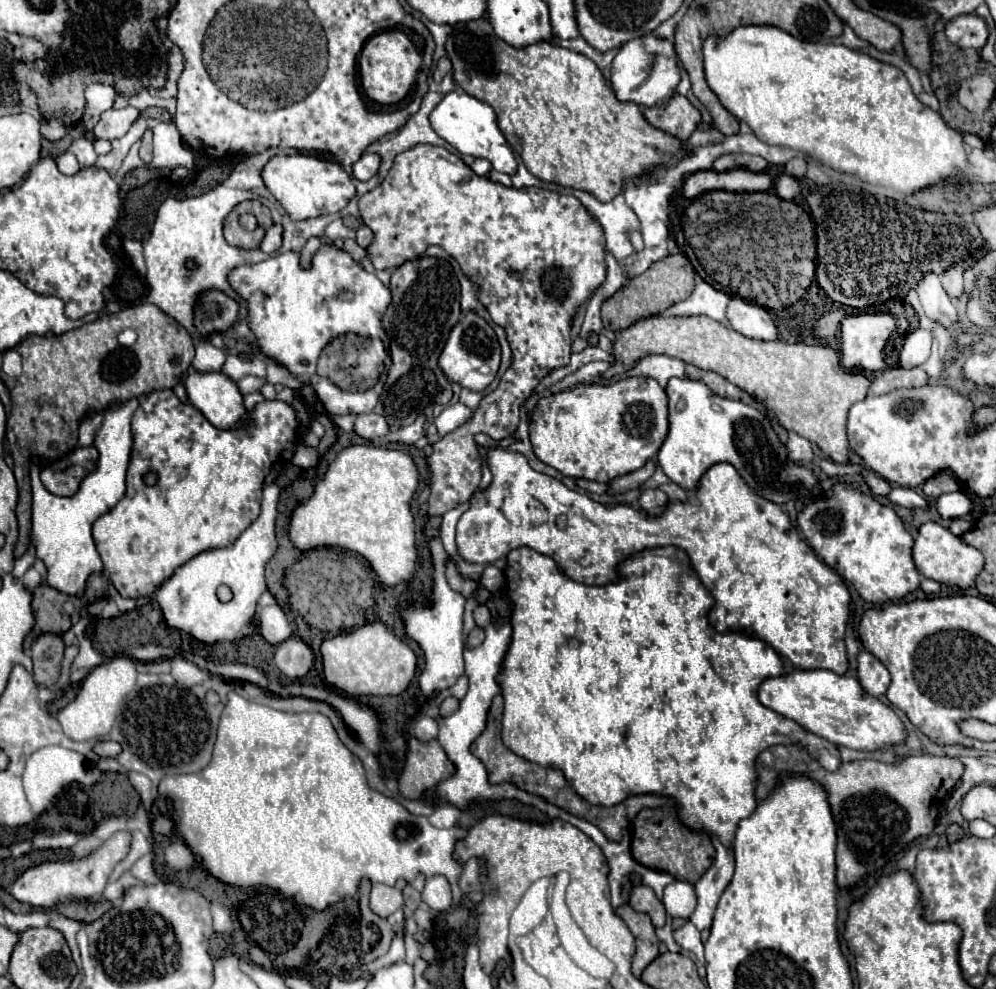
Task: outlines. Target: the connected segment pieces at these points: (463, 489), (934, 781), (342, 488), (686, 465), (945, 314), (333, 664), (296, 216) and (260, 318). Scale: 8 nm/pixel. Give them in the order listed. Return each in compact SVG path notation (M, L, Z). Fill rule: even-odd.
M415 145L399 153L383 183L359 197L359 211L363 223L375 235L373 243L367 247L367 257L375 269L395 269L409 259L421 257L429 245L441 245L459 261L463 273L481 287L479 301L487 307L491 319L507 331L507 341L513 351L513 365L501 377L499 387L483 397L479 409L473 413L467 425L461 425L431 445L431 455L427 459L431 471L427 513L443 515L459 503L467 503L479 487L481 463L475 465L479 451L473 435L487 433L497 441L511 435L519 425L519 409L523 401L533 393L541 377L569 363L571 315L575 313L577 305L583 303L605 279L603 227L573 195L563 195L549 189L515 189L493 183L487 177L479 177L457 155L437 145Z
M773 745L765 749L755 763L757 769L757 801L765 799L767 793L777 785L781 771L799 771L819 781L833 809L837 825L837 883L851 887L867 873L883 869L883 865L913 839L929 835L939 815L941 797L947 799L951 789L963 775L965 765L953 757L937 755L909 755L897 763L883 763L873 759L843 761L837 771L827 771L823 765L809 755L801 745Z
M351 445L347 449L343 449L331 463L329 463L329 469L325 473L325 477L315 485L315 493L307 499L307 501L301 501L291 517L289 517L289 539L293 541L293 545L297 549L315 549L315 547L339 547L339 549L345 549L345 551L355 551L359 553L361 557L367 559L367 563L371 565L371 569L377 573L379 581L383 585L397 585L397 583L405 583L407 579L413 577L415 569L417 569L417 563L415 563L415 523L413 523L413 515L409 511L409 503L411 503L411 497L417 489L417 483L419 483L419 473L417 473L417 467L411 459L411 455L403 453L403 451L397 451L397 449L383 449L383 447L375 447L375 445Z
M687 377L669 379L665 391L669 397L669 433L657 453L657 463L663 467L665 475L683 489L695 489L699 477L713 463L727 461L741 473L757 495L769 501L783 505L789 499L801 499L805 503L823 493L823 487L817 487L817 477L811 469L791 461L787 463L785 445L779 443L763 411L741 401L723 399L711 393L703 381Z
M931 271L925 273L917 285L917 293L921 299L921 305L929 319L941 323L943 327L953 327L957 323L957 309L951 297L945 293L941 277Z
M379 621L365 623L347 635L325 639L321 645L323 676L328 685L349 695L401 695L415 675L415 653Z
M273 155L261 171L263 183L293 221L341 211L355 195L355 185L341 165L309 155Z
M323 243L317 249L317 253L311 257L309 267L301 267L301 253L299 251L287 251L287 253L277 253L261 263L239 265L239 267L231 269L227 279L229 279L231 287L241 295L241 299L247 301L247 323L249 323L249 329L253 331L253 335L257 337L257 347L261 349L263 355L267 355L269 359L287 367L289 373L295 379L299 379L301 383L311 385L331 415L371 413L373 411L373 407L379 403L379 397L387 378L386 373L391 366L391 359L386 360L381 381L365 392L341 391L337 385L331 385L329 379L321 379L315 373L315 361L317 361L321 349L339 333L353 331L353 333L363 333L365 337L388 340L385 329L381 325L381 317L383 317L387 305L391 303L389 287L385 287L373 273L367 273L363 267L359 267L345 249L339 249L333 243Z

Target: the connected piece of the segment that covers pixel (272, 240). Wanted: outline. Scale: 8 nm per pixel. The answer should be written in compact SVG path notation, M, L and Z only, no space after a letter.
M271 225L271 227L267 229L263 241L261 241L261 251L265 251L265 253L277 251L277 249L281 247L281 233L283 233L281 225Z

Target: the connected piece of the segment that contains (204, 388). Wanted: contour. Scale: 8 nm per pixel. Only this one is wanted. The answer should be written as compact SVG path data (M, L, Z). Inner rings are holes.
M191 371L185 377L185 389L189 403L197 407L209 423L219 429L231 429L245 417L243 395L235 381L221 371L201 373Z

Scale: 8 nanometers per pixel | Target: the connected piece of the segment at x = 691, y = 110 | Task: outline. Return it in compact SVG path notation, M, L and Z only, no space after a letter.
M673 95L663 109L643 109L643 117L663 133L669 133L681 141L689 139L701 121L701 113L683 95Z

